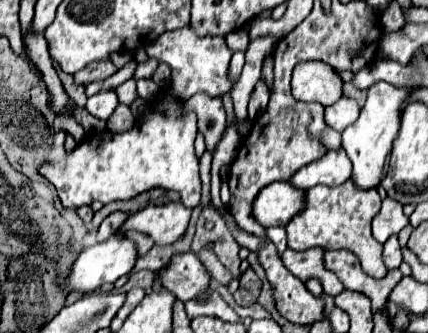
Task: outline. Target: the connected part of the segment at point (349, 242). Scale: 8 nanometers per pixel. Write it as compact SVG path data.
M353 179L335 187L327 187L327 185L311 187L305 191L305 207L287 225L287 237L289 237L287 243L295 251L309 247L349 249L359 257L361 267L365 269L367 275L381 279L387 273L387 267L383 265L381 259L383 245L371 233L371 221L381 209L381 199L386 197L387 193L381 185L377 189L375 187L357 189Z

